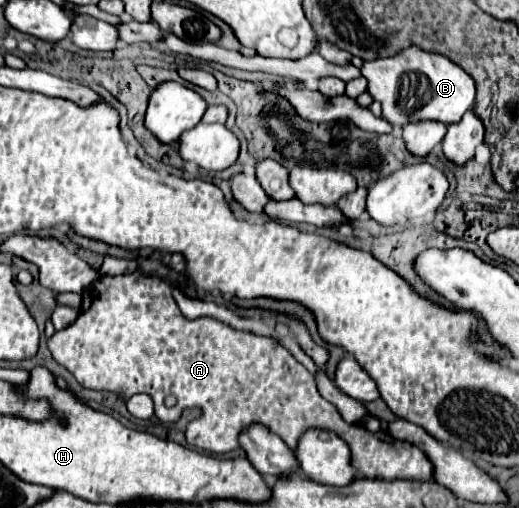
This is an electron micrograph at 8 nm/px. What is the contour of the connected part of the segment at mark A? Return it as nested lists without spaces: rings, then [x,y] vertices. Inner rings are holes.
[[[139,271],[121,277],[99,277],[99,281],[83,293],[77,321],[66,329],[56,331],[47,345],[54,359],[69,369],[87,389],[111,391],[125,401],[137,393],[149,395],[155,403],[155,415],[163,423],[177,421],[187,407],[199,407],[201,417],[187,425],[185,437],[189,445],[209,453],[229,453],[237,449],[241,431],[251,423],[267,427],[293,451],[297,449],[299,437],[307,429],[327,429],[347,441],[353,453],[353,467],[359,475],[367,475],[367,479],[433,481],[433,463],[429,463],[427,455],[419,447],[399,439],[395,441],[387,431],[381,431],[379,435],[365,431],[361,425],[345,423],[337,409],[319,395],[315,377],[275,339],[237,329],[233,331],[233,327],[211,317],[199,317],[193,321],[185,319],[171,295],[171,285],[157,277],[145,277]]]

